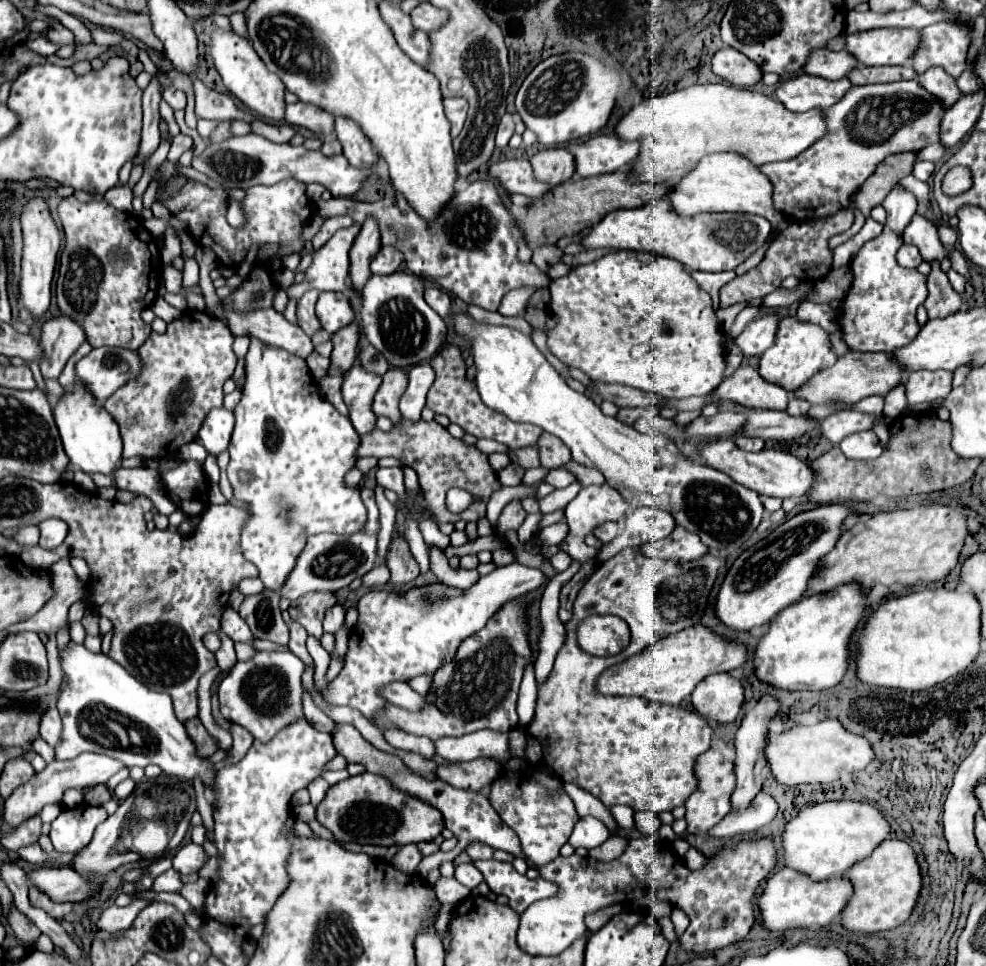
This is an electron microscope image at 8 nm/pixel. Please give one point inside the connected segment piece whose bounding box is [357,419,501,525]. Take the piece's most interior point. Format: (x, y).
(441, 461)

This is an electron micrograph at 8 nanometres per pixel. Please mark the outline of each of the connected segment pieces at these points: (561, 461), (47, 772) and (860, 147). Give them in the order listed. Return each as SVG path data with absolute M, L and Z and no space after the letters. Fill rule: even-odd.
M543 433L537 441L539 445L539 457L541 457L541 465L547 469L555 469L561 465L567 465L571 461L571 453L569 449L561 443L561 439Z
M81 753L79 757L71 759L71 761L51 761L43 771L35 773L33 779L25 785L19 785L5 801L3 801L3 811L1 811L1 819L9 825L9 827L17 827L23 821L27 821L33 815L39 815L41 809L49 803L61 803L61 797L67 789L75 787L75 789L85 789L91 785L99 785L99 783L107 783L111 775L115 775L123 765L119 761L113 761L107 755L99 755L99 753Z
M897 81L897 83L883 83L883 85L857 85L851 87L845 97L823 111L825 123L827 123L827 135L819 141L815 141L809 149L805 149L801 155L797 155L791 161L781 163L765 163L759 165L761 173L769 177L773 185L773 207L781 211L783 215L789 215L797 221L803 219L819 219L819 217L831 217L839 211L853 211L855 221L849 231L835 235L829 239L829 249L835 249L837 245L851 239L859 229L863 227L865 217L859 209L853 209L853 197L857 195L857 189L865 183L869 175L873 175L875 167L891 153L905 153L905 151L921 151L927 145L939 143L939 123L941 123L943 107L939 101L929 95L917 81Z

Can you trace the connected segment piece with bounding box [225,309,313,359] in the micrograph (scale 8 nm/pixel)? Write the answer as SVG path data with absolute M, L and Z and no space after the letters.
M225 309L225 315L233 335L241 335L241 327L247 327L247 333L257 335L263 343L285 349L301 359L307 359L313 351L313 343L305 331L299 325L291 325L275 309L255 309L247 315L235 315L231 309Z

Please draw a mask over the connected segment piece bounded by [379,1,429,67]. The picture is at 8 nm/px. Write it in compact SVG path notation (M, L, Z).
M381 1L379 3L381 17L385 23L391 27L399 47L421 67L429 65L429 33L419 31L413 27L411 17L405 15L397 5L391 1Z

